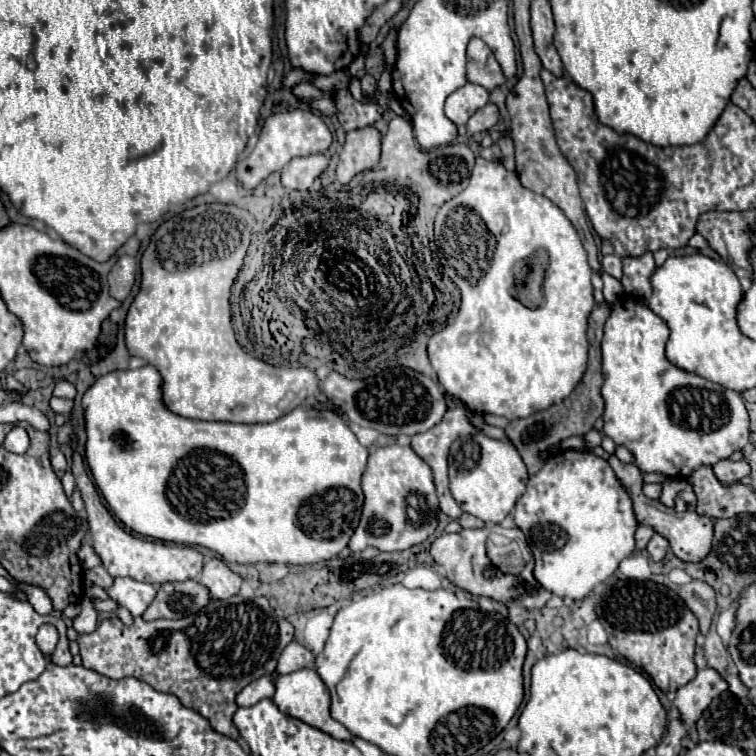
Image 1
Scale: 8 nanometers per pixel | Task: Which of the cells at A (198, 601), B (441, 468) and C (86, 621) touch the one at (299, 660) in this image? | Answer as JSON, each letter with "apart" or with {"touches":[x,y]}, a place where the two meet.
{"A":"apart","B":"apart","C":"apart"}

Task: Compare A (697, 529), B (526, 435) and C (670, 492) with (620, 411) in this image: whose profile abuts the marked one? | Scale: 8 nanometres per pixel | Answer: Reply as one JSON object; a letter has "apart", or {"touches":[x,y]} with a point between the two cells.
{"A":{"touches":[638,468]},"B":{"touches":[601,362]},"C":{"touches":[676,477]}}

